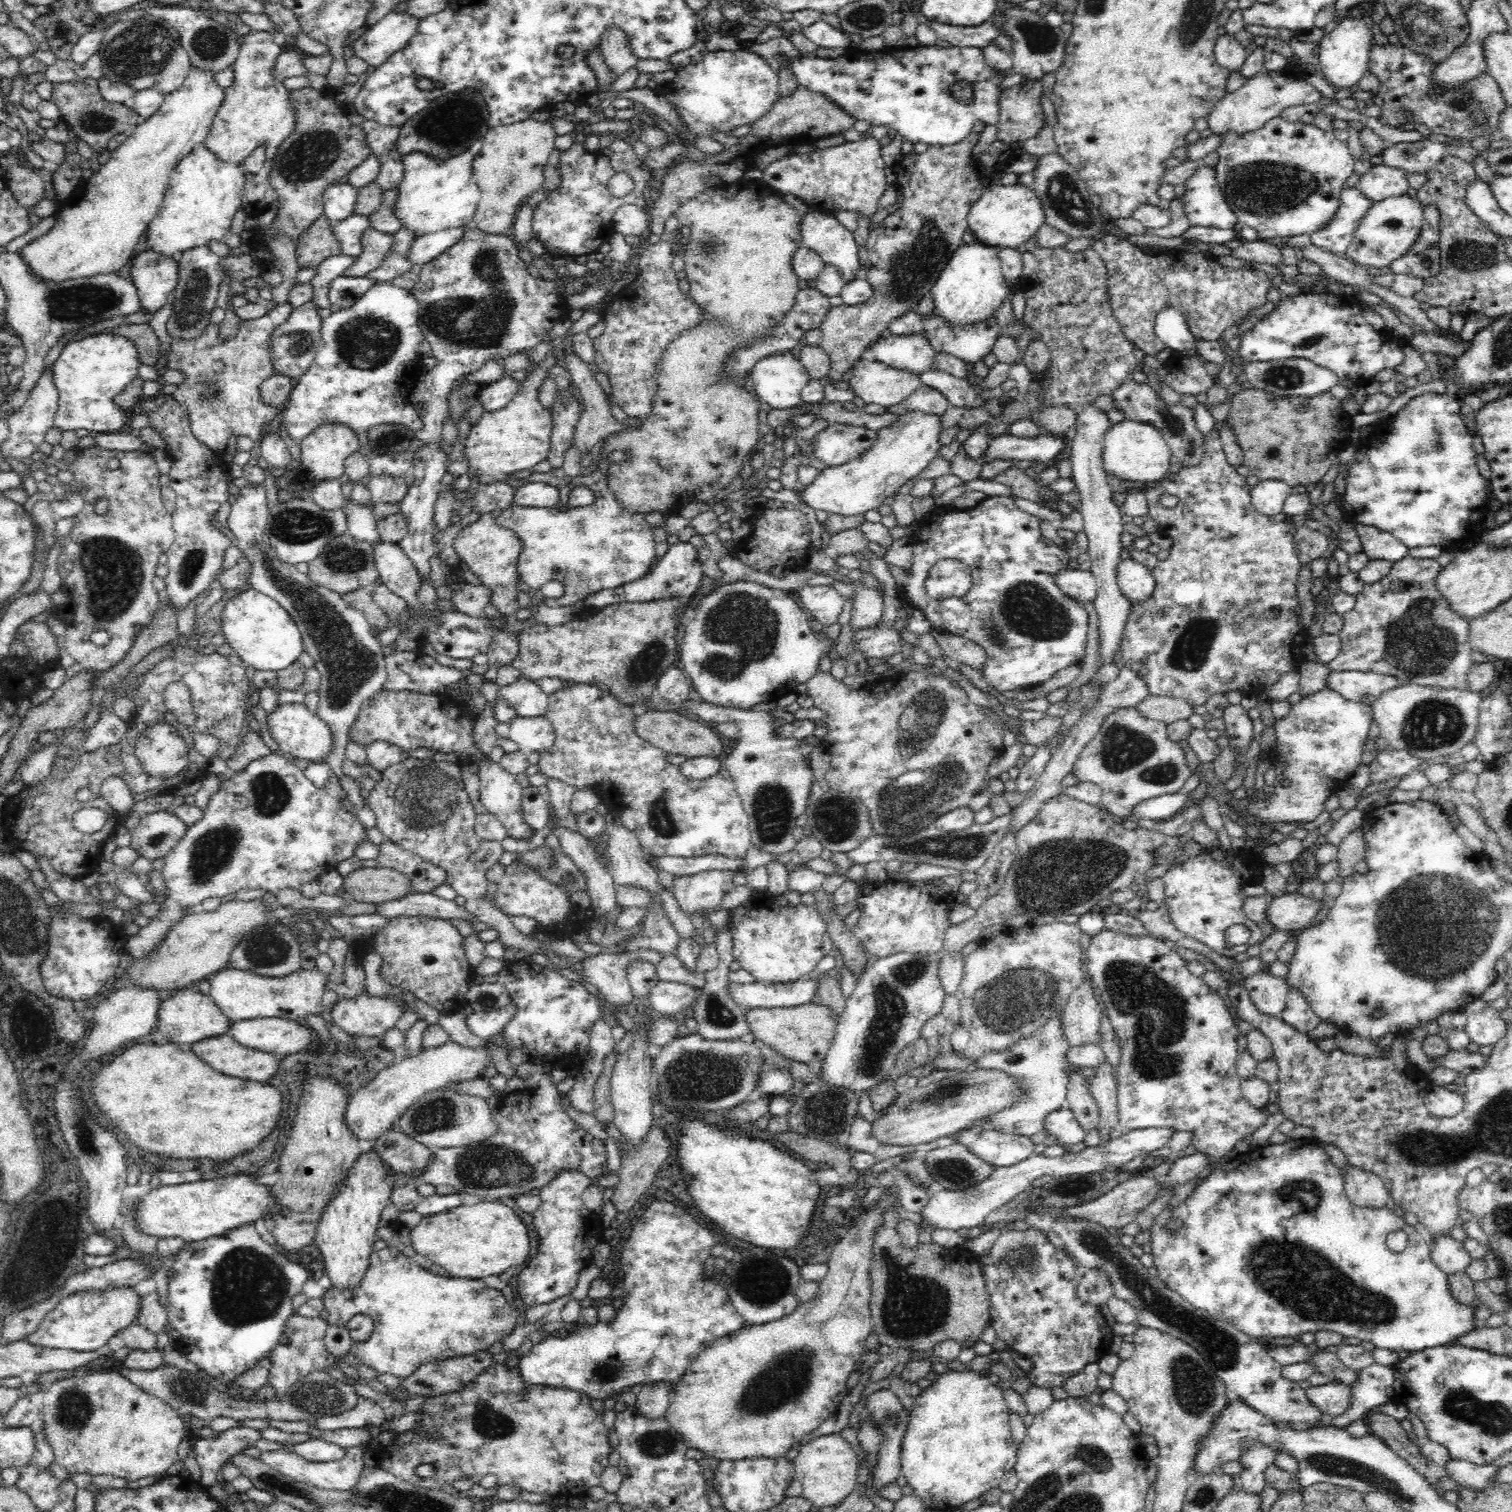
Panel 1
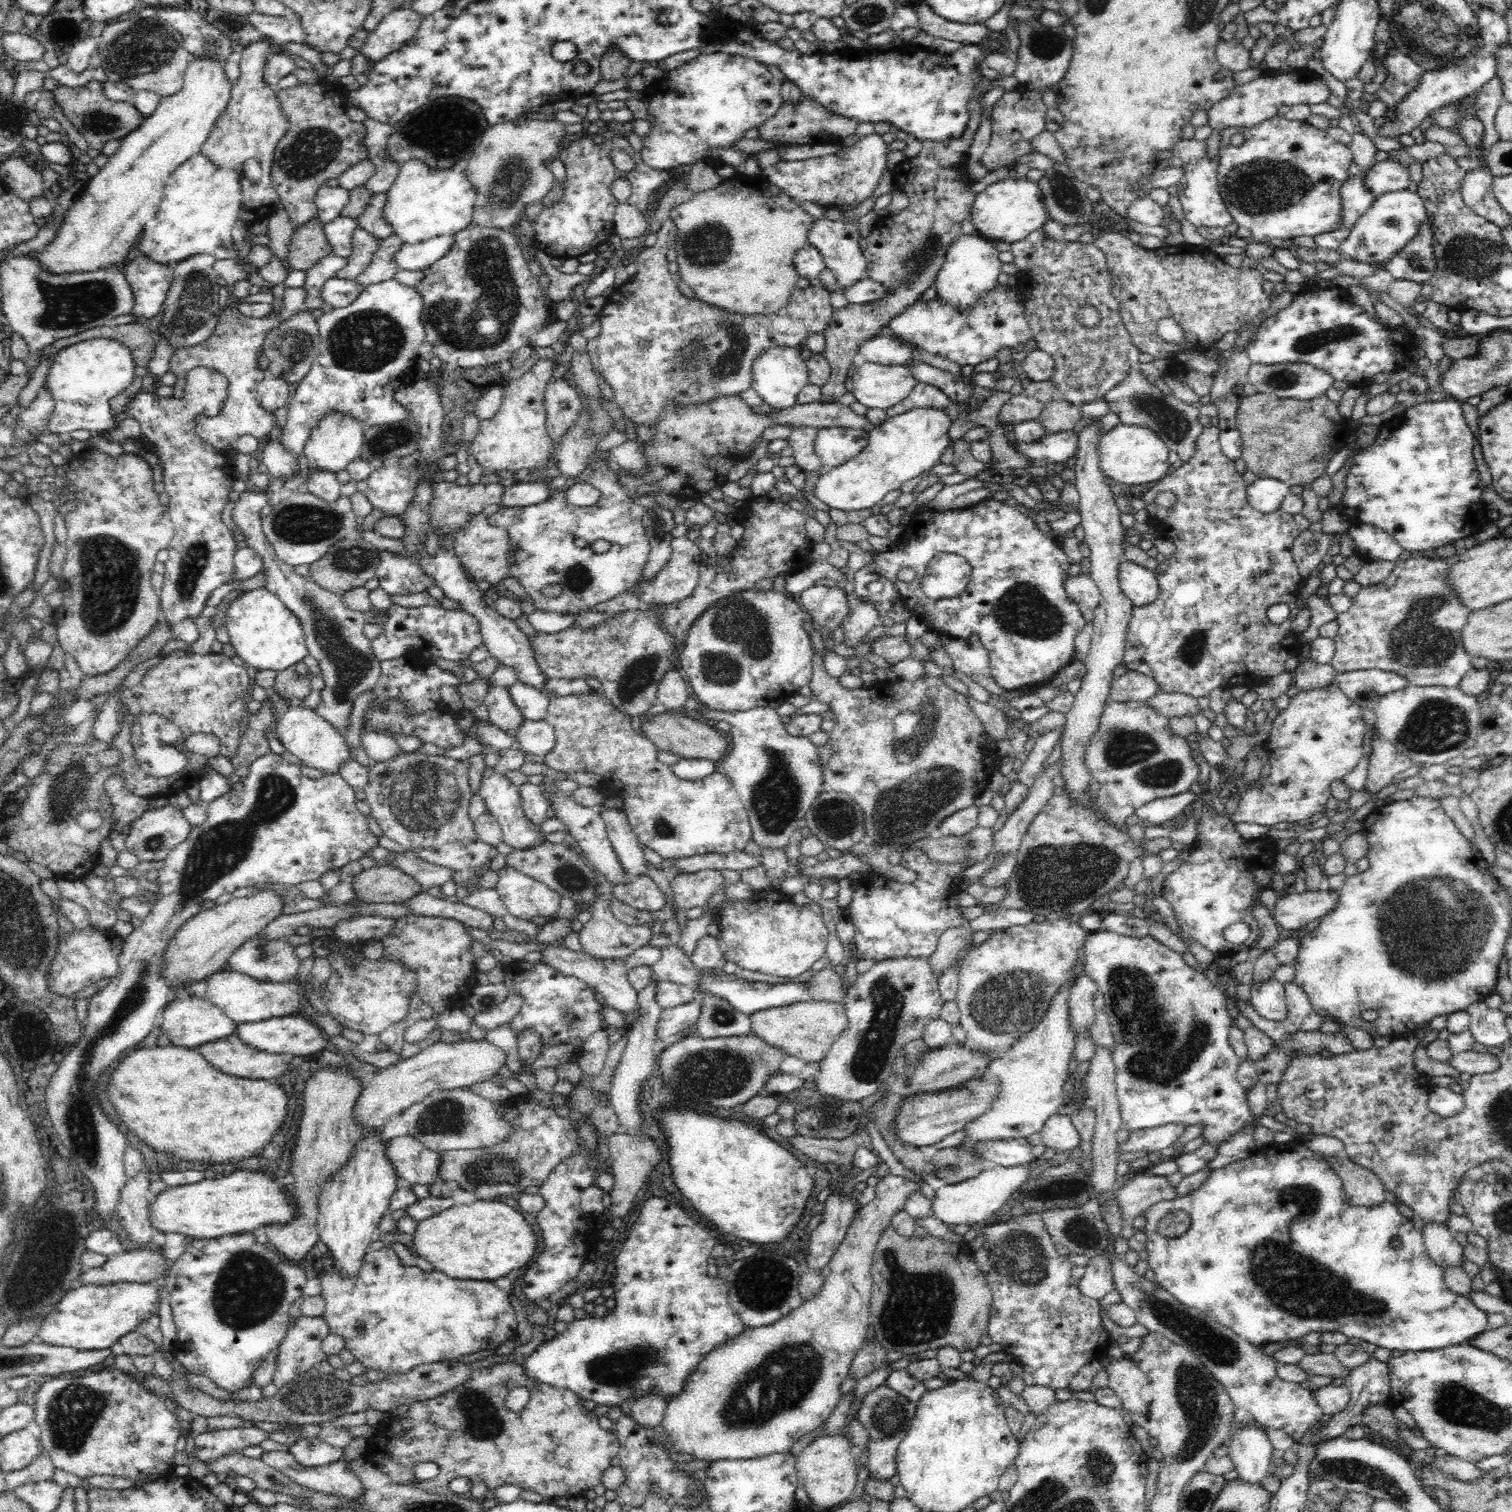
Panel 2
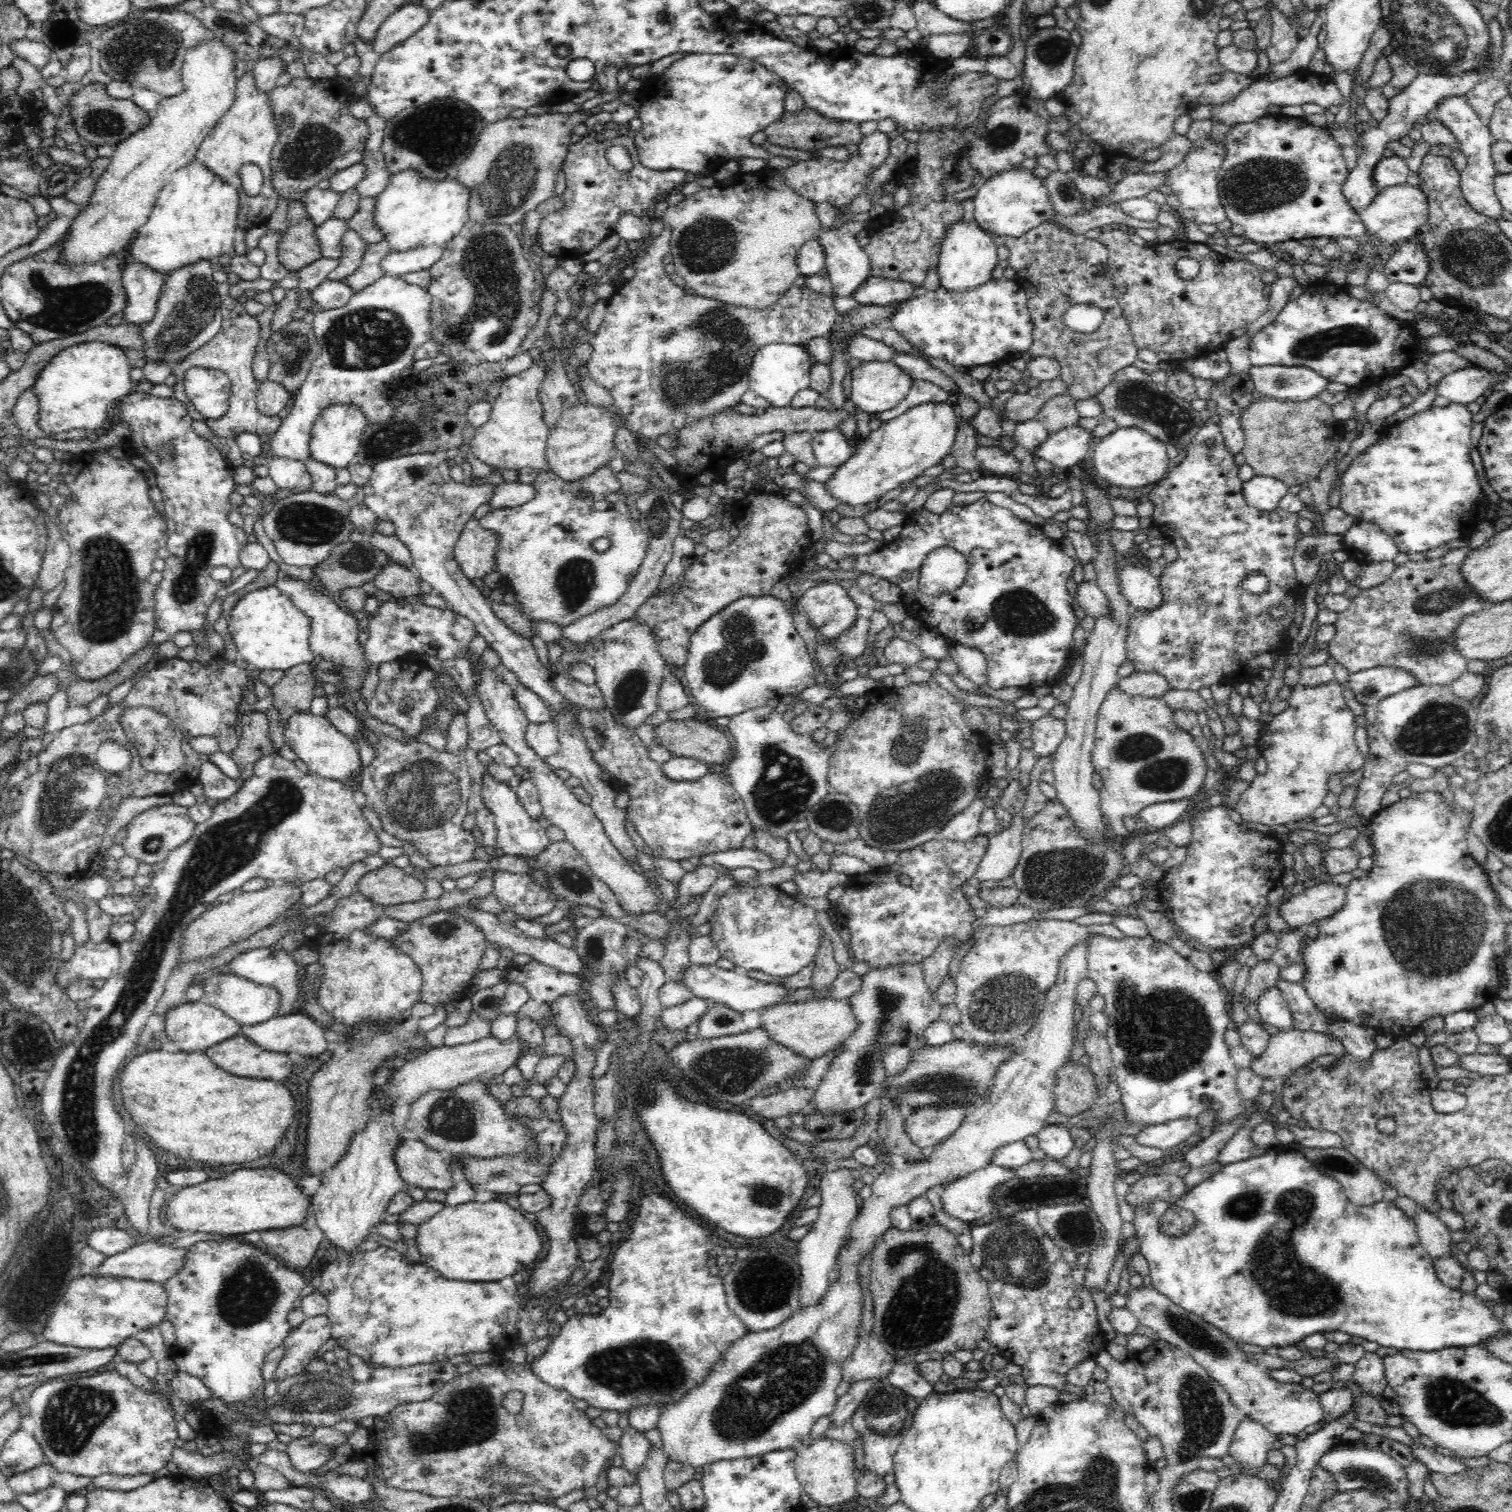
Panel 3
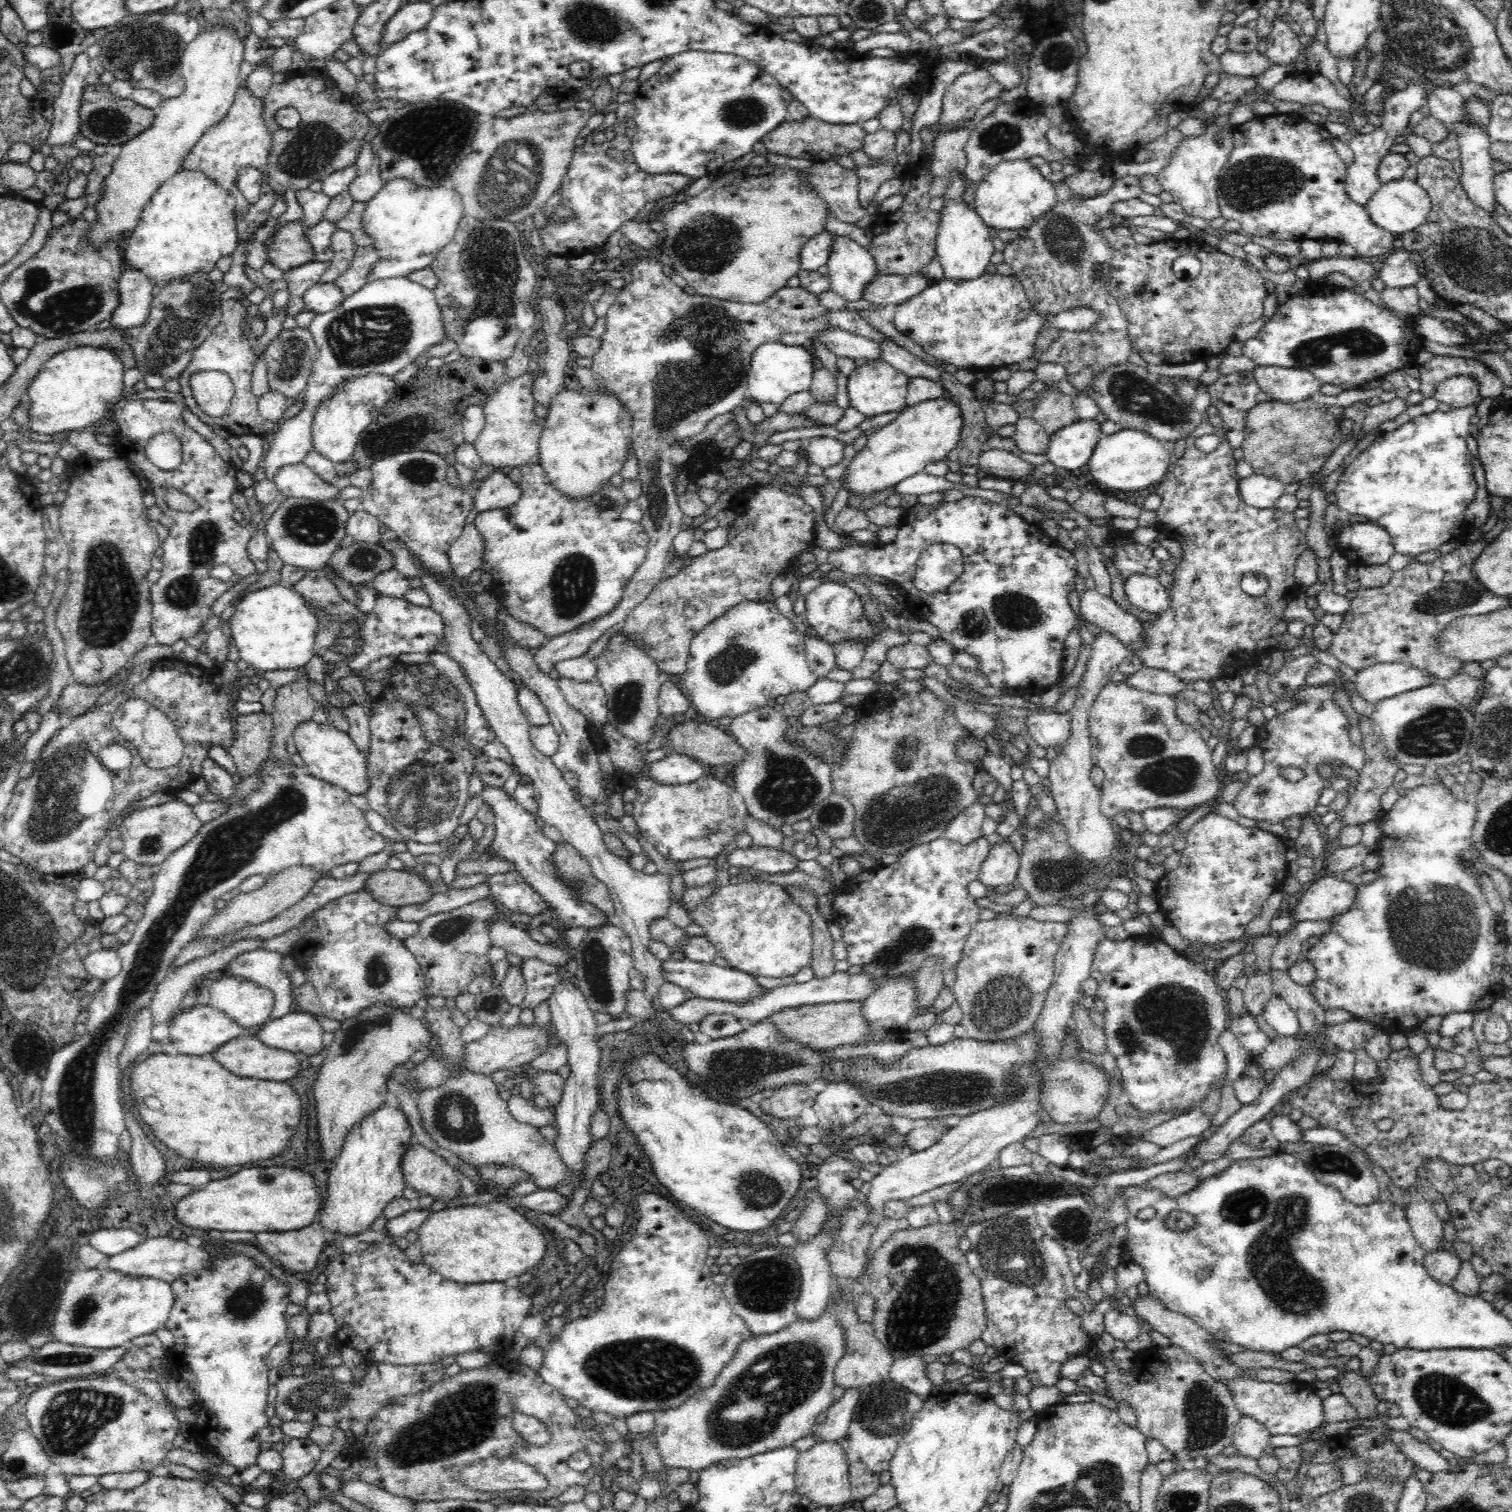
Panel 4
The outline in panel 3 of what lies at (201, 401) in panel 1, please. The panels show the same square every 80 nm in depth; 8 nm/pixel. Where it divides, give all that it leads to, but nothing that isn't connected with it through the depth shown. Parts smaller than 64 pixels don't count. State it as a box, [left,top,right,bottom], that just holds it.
[171,296,281,438]

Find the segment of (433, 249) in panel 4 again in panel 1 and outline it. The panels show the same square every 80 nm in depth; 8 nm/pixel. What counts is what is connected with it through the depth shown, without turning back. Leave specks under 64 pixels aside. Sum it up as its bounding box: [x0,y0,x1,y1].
[394,142,481,238]

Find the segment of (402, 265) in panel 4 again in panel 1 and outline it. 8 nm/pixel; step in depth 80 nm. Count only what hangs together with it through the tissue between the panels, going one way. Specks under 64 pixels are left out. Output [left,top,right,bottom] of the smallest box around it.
[407,221,474,267]

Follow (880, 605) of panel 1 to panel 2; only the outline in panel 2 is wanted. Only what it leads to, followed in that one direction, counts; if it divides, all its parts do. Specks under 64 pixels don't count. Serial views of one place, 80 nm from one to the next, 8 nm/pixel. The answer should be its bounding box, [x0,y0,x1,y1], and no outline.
[843,599,881,649]

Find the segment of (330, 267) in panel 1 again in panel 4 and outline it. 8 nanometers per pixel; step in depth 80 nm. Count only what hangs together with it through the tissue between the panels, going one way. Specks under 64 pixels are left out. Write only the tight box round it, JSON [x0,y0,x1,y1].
[284,261,330,316]

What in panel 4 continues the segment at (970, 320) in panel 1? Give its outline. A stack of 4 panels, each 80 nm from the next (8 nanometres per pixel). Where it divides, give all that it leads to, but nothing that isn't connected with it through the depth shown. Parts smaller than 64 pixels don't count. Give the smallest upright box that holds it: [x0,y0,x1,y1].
[936,172,995,280]

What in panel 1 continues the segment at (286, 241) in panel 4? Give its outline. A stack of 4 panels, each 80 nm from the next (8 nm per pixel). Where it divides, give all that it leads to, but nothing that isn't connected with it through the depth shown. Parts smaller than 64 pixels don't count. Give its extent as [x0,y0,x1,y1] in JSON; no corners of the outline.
[296,215,341,269]

